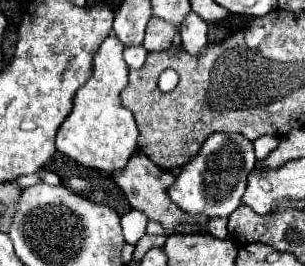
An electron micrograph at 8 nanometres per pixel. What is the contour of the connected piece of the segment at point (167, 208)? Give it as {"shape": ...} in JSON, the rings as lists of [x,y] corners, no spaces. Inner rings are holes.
{"shape":[[[137,151],[137,153],[129,159],[129,163],[127,163],[125,169],[113,173],[113,179],[115,179],[115,183],[121,187],[121,191],[125,193],[129,205],[131,205],[133,209],[145,213],[151,221],[161,223],[165,235],[177,233],[177,227],[179,227],[179,225],[197,225],[197,223],[201,225],[201,231],[207,233],[205,225],[209,223],[209,217],[207,217],[207,215],[189,215],[189,213],[181,211],[181,209],[169,199],[169,193],[167,193],[169,187],[175,183],[177,177],[175,177],[171,171],[165,171],[165,169],[161,169],[159,165],[155,165],[145,153]]]}

